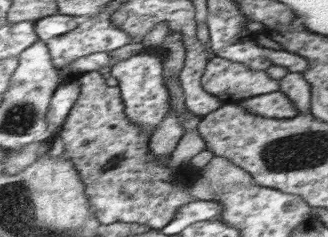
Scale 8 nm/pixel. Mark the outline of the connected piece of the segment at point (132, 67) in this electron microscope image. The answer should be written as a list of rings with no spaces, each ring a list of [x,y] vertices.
[[[96,52],[95,55],[83,56],[82,59],[76,59],[71,66],[72,72],[87,73],[90,69],[103,65],[110,66],[112,77],[118,80],[117,87],[122,94],[122,102],[124,106],[126,106],[125,112],[128,121],[131,121],[132,124],[138,124],[140,128],[143,129],[143,132],[148,132],[150,142],[152,134],[156,132],[156,128],[160,126],[160,123],[166,119],[166,116],[169,114],[169,109],[171,108],[171,94],[167,90],[166,82],[163,78],[160,56],[158,56],[158,54],[145,54],[141,52],[138,55],[126,59],[112,59],[107,52]]]

